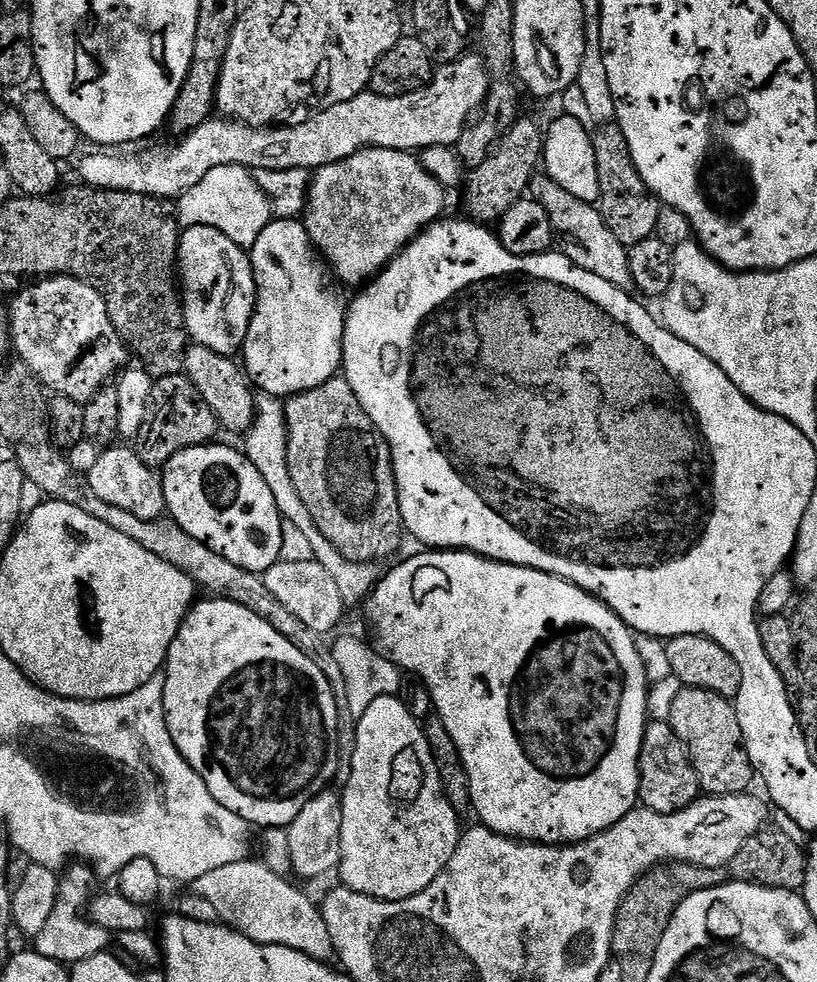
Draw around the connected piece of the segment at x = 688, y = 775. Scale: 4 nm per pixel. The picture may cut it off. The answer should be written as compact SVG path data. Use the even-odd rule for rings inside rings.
M652 720L644 729L640 751L640 795L639 803L652 812L669 816L688 808L701 799L700 783L688 752L674 734L667 720Z

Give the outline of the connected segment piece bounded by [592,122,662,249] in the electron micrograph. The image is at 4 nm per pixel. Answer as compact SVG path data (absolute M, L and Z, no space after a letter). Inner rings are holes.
M609 122L592 132L592 145L594 162L598 162L598 207L606 226L610 226L610 234L614 234L614 238L618 238L618 242L622 242L627 249L638 242L646 242L646 238L657 235L662 205L646 182L642 182L642 174L638 174L634 166L626 134L622 134L619 124Z

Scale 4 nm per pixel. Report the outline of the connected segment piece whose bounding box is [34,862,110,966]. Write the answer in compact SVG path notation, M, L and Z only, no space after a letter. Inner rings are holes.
M80 862L73 863L63 873L62 879L59 881L57 904L54 906L53 913L42 927L42 932L34 938L34 951L42 954L42 958L50 958L59 964L71 966L86 958L94 958L94 954L99 952L109 951L110 933L89 920L86 915L90 897L94 892L94 889L88 885L91 880L94 880L93 869Z

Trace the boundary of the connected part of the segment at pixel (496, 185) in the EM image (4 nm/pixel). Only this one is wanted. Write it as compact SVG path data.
M520 118L495 145L480 166L471 169L463 181L464 208L477 224L495 225L514 206L514 202L525 199L533 176L537 175L542 164L544 136L532 120Z

